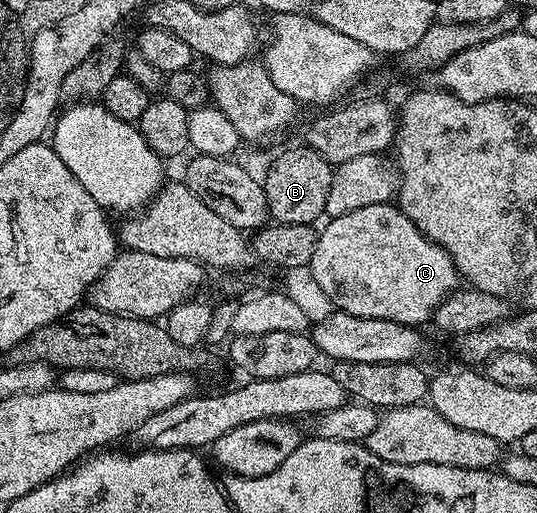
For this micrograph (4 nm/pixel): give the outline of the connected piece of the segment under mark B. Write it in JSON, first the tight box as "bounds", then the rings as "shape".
{"bounds":[261,144,332,226],"shape":[[[300,144],[300,146],[291,146],[288,150],[281,151],[272,160],[267,175],[262,175],[261,178],[268,215],[275,222],[285,224],[309,226],[318,223],[318,218],[322,219],[327,212],[332,169],[332,163],[326,162],[309,145]]]}

